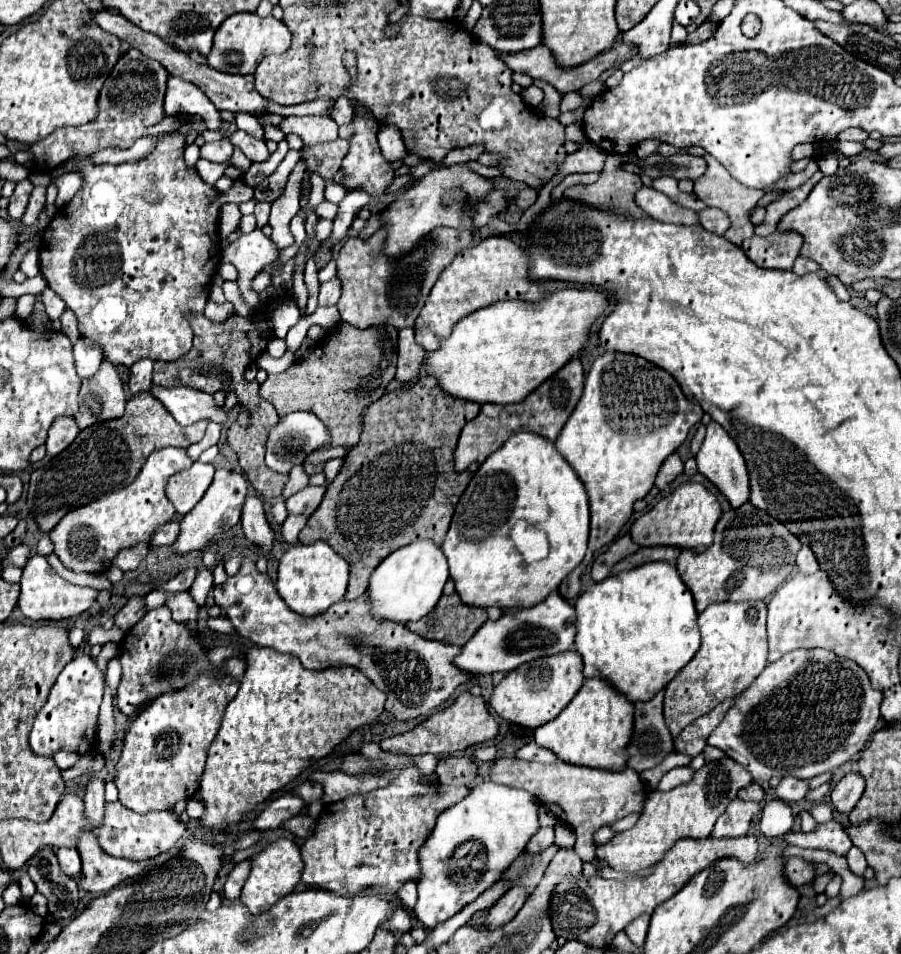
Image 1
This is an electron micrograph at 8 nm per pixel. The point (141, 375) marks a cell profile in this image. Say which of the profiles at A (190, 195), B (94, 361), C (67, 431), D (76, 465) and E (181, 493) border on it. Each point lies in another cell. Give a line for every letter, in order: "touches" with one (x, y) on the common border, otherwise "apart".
A: touches (141, 358)
B: apart
C: apart
D: touches (139, 392)
E: apart

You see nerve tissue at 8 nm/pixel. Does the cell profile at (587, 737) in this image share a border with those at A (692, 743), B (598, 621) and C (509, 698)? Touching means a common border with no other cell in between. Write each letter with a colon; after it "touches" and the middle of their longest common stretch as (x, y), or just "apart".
A: apart
B: touches (612, 687)
C: touches (563, 708)

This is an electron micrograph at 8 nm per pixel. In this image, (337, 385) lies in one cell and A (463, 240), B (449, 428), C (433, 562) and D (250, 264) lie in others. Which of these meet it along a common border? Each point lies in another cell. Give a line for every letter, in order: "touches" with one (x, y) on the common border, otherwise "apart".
A: touches (378, 325)
B: touches (361, 419)
C: apart
D: apart

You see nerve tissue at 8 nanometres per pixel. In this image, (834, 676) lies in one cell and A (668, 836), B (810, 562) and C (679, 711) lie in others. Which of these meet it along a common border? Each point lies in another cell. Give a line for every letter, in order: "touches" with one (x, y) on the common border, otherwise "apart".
A: touches (741, 764)
B: apart
C: touches (751, 682)

